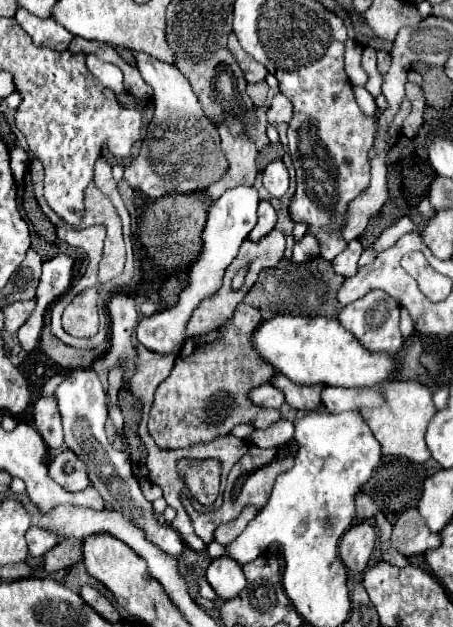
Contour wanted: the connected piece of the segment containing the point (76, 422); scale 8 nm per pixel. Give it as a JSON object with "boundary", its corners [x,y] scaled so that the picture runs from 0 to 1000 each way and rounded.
{"boundary":[[[166,587],[152,590],[143,606],[121,619],[121,638],[139,667],[139,689],[143,689],[143,708],[157,721],[170,724],[170,730],[192,743],[196,766],[205,775],[219,781],[227,797],[245,804],[245,810],[267,813],[280,826],[294,826],[302,839],[311,839],[338,868],[355,871],[369,884],[382,884],[386,890],[400,887],[404,864],[395,852],[377,842],[360,842],[347,836],[333,801],[320,797],[311,788],[311,778],[302,766],[294,766],[294,750],[289,750],[289,734],[285,724],[249,718],[245,708],[236,708],[236,692],[232,692],[232,670],[236,670],[236,648],[232,648],[232,622],[210,596],[205,587]]]}

